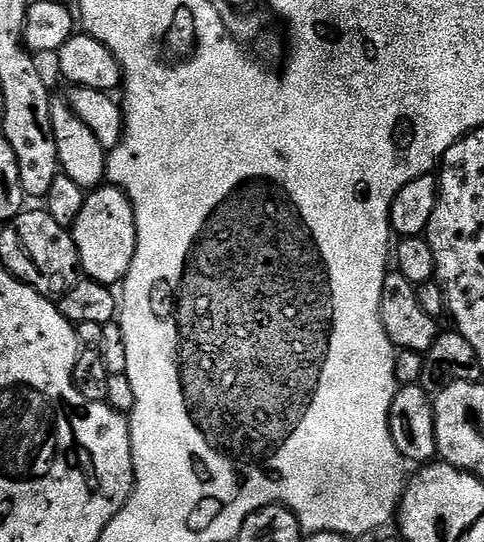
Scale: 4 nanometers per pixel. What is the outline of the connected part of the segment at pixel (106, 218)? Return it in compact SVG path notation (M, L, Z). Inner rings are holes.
M102 184L88 191L83 212L79 212L71 233L84 277L113 288L128 275L131 260L137 257L137 211L135 203L120 186Z

